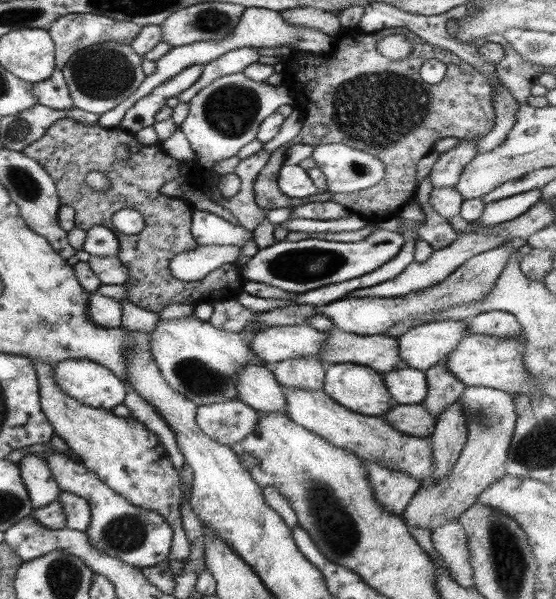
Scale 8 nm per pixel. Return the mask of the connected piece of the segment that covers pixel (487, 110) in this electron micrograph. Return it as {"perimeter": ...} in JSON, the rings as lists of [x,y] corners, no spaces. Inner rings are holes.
{"perimeter":[[[351,28],[347,30],[343,35],[339,35],[336,38],[333,38],[333,47],[330,53],[319,55],[316,52],[308,52],[308,51],[294,51],[289,56],[289,58],[283,63],[283,69],[281,74],[281,85],[286,86],[288,90],[290,90],[294,94],[294,102],[292,104],[293,108],[298,108],[304,115],[304,121],[302,121],[302,127],[300,127],[300,131],[298,134],[294,136],[293,140],[286,142],[285,144],[281,141],[278,142],[278,148],[270,153],[270,157],[268,157],[268,161],[266,164],[260,169],[260,172],[254,178],[254,182],[252,182],[252,191],[254,191],[254,202],[264,209],[268,211],[272,208],[280,208],[280,207],[288,207],[293,208],[294,206],[300,204],[306,204],[309,202],[324,202],[324,201],[332,201],[336,204],[340,204],[340,206],[344,206],[351,214],[358,215],[363,221],[370,221],[374,220],[376,222],[381,222],[386,220],[388,217],[394,216],[402,204],[406,204],[409,200],[414,198],[415,196],[415,188],[417,185],[416,182],[416,162],[420,160],[422,157],[426,156],[430,152],[433,151],[434,142],[438,141],[438,139],[442,139],[445,136],[454,136],[454,138],[458,138],[459,140],[470,140],[470,139],[478,139],[482,138],[489,130],[492,128],[492,124],[494,124],[494,107],[492,107],[492,100],[491,94],[493,89],[491,88],[490,78],[486,78],[482,72],[478,72],[474,66],[470,66],[470,64],[466,64],[464,60],[458,58],[455,54],[452,54],[448,50],[444,50],[444,48],[436,48],[431,44],[426,44],[420,37],[416,36],[414,33],[407,31],[406,29],[399,30],[404,36],[411,40],[413,48],[404,60],[398,61],[390,61],[390,59],[386,59],[386,57],[380,55],[380,52],[376,51],[376,42],[378,40],[382,40],[384,36],[388,36],[392,33],[393,30],[382,28],[382,30],[370,32],[370,33],[362,33],[357,28]],[[430,59],[438,59],[442,61],[444,65],[446,65],[446,74],[442,77],[442,80],[438,82],[438,84],[426,84],[423,80],[418,76],[420,70],[420,65],[424,64],[426,60]],[[316,124],[322,124],[322,126],[326,126],[328,128],[328,133],[322,136],[321,138],[316,138],[310,133],[312,127]],[[330,143],[342,143],[347,148],[352,148],[353,150],[360,150],[361,152],[366,152],[371,156],[374,156],[376,159],[382,161],[382,169],[384,169],[384,176],[382,176],[382,180],[376,182],[374,186],[370,186],[370,188],[365,188],[361,191],[351,192],[351,193],[337,193],[337,194],[313,194],[309,197],[304,197],[301,199],[293,199],[290,198],[282,192],[277,185],[277,174],[278,170],[281,167],[281,164],[284,162],[285,152],[290,149],[291,145],[294,144],[306,144],[308,146],[319,146],[323,144],[330,144]]]}

